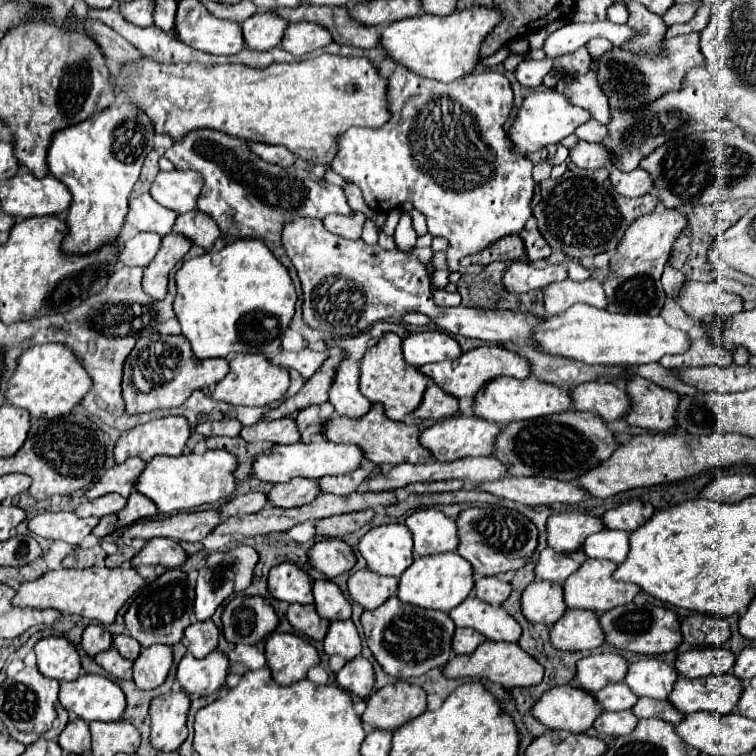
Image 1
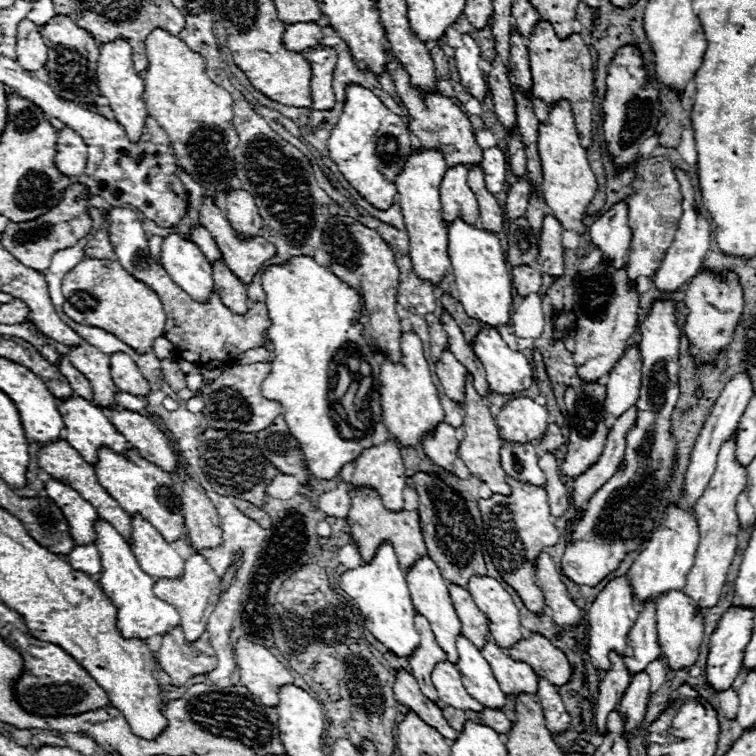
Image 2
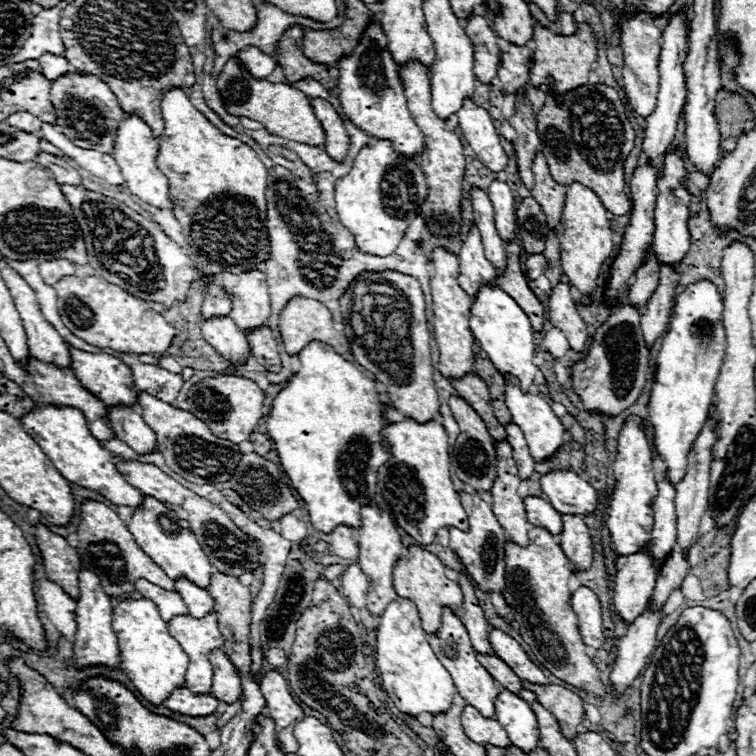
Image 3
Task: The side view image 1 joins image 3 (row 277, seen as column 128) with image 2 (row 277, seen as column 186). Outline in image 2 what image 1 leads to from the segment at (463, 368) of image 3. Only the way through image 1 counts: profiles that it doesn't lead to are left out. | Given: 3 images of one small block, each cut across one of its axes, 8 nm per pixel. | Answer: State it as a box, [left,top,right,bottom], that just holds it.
[396,148,450,284]

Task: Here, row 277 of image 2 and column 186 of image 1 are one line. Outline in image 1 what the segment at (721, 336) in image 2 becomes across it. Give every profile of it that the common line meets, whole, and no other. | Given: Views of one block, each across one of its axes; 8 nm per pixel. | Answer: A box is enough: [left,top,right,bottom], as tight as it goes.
[150,692,190,752]

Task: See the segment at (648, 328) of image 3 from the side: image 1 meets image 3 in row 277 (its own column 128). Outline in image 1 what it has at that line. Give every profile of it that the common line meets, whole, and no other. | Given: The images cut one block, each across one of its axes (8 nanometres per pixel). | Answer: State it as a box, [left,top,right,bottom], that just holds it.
[94,648,132,680]

